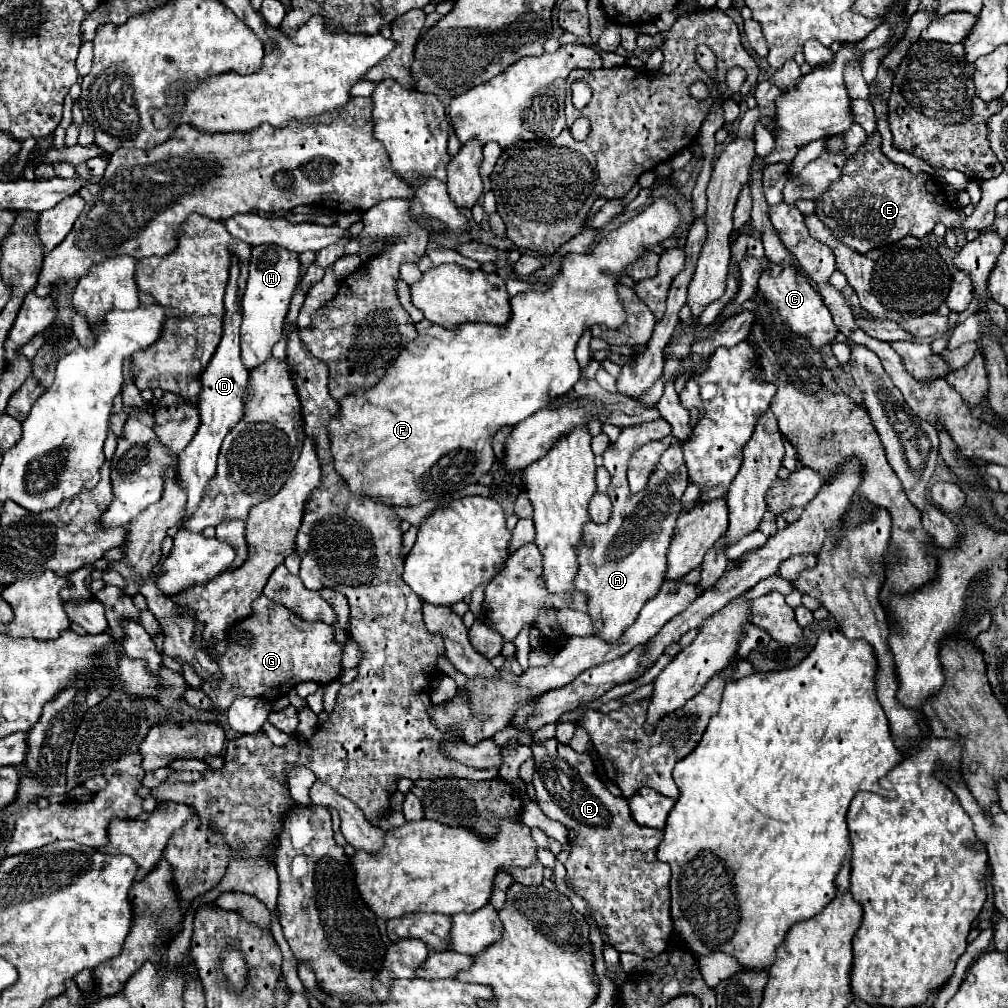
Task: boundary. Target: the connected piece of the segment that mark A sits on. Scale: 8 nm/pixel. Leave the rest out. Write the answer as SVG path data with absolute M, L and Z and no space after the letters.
M645 422L641 426L623 428L617 442L603 452L603 466L611 462L611 486L607 496L613 502L613 514L607 524L589 522L583 528L583 548L579 550L579 572L575 588L587 594L589 616L595 624L595 636L615 642L625 628L639 616L647 600L651 600L665 582L667 550L675 534L675 522L681 514L681 496L689 486L683 450L673 444L665 450L649 476L647 486L633 494L627 480L627 462L635 448L671 434L667 422Z

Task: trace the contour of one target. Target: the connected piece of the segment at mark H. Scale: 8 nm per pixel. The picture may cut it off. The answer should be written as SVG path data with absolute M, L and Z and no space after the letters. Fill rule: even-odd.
M255 246L251 248L249 280L241 300L243 324L241 324L241 358L251 370L271 356L273 344L281 338L283 322L289 312L293 292L301 278L301 260L297 252L283 250L283 246Z

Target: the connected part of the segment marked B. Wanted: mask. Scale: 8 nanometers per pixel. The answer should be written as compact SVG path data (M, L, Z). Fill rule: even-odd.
M533 738L529 748L533 750L533 760L535 760L533 788L537 804L545 812L545 816L561 822L569 830L571 854L565 862L565 868L567 868L567 878L573 884L573 892L589 902L595 922L605 928L609 942L619 952L633 952L643 958L653 958L661 954L667 948L673 932L673 920L669 908L671 868L665 862L657 860L657 846L663 838L663 830L639 826L631 818L627 800L615 798L605 788L605 784L595 774L595 766L589 754L579 754L571 746L559 744L555 738L541 742Z

